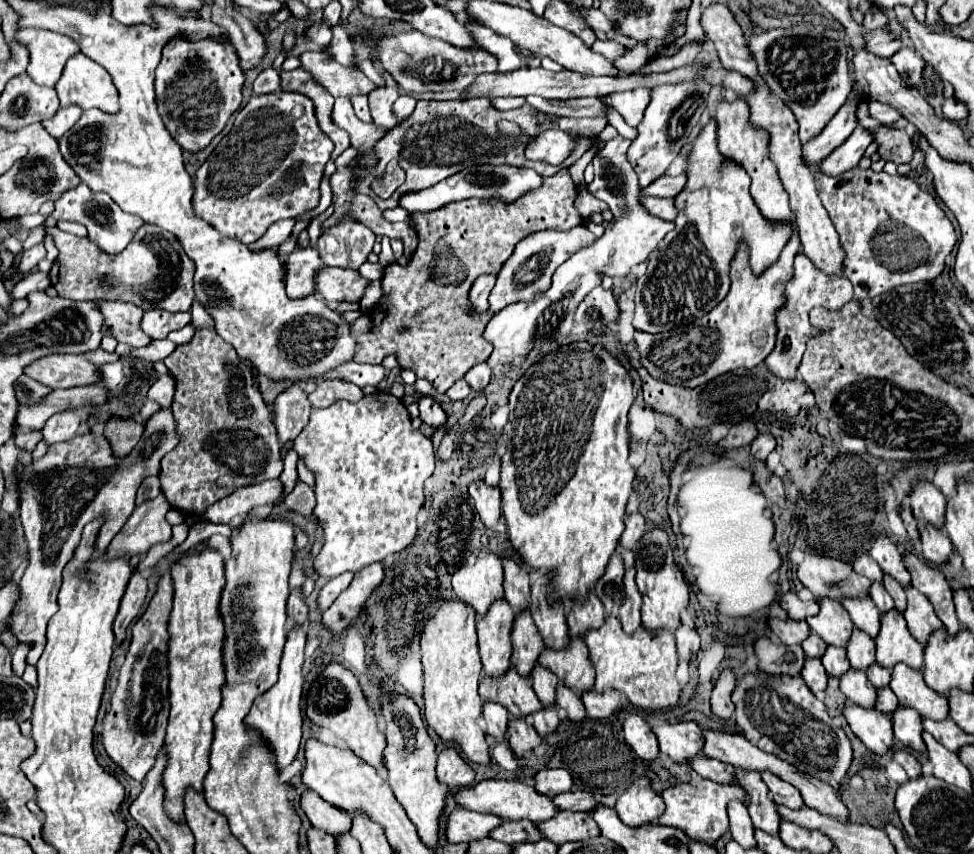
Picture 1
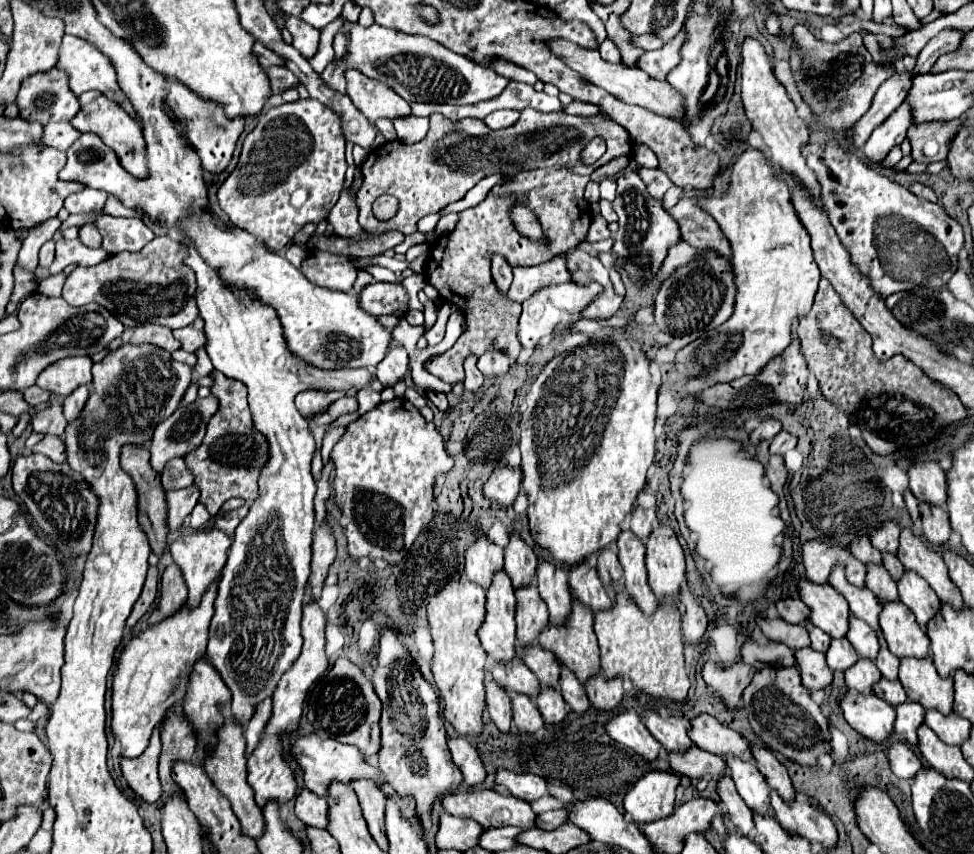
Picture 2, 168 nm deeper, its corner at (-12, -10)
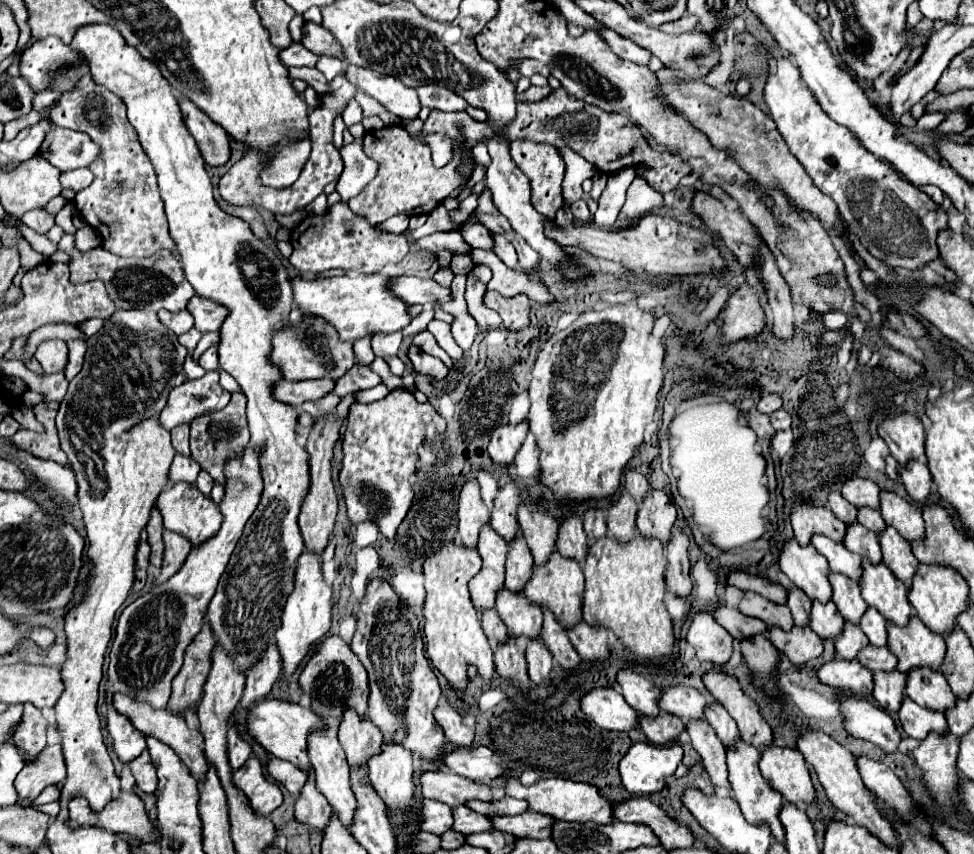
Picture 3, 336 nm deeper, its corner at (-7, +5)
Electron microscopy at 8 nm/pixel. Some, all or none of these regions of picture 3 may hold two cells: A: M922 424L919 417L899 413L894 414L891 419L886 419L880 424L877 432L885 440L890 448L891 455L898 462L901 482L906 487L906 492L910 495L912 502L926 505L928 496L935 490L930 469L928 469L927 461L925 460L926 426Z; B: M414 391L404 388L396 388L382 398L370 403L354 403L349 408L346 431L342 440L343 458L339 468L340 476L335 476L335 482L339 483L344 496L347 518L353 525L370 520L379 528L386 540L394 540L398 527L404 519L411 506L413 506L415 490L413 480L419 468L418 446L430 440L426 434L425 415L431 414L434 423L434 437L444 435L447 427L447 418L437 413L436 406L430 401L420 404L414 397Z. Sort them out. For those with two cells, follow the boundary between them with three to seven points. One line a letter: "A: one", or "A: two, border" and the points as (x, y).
A: two, border (924, 459), (911, 459), (899, 466)
B: one

